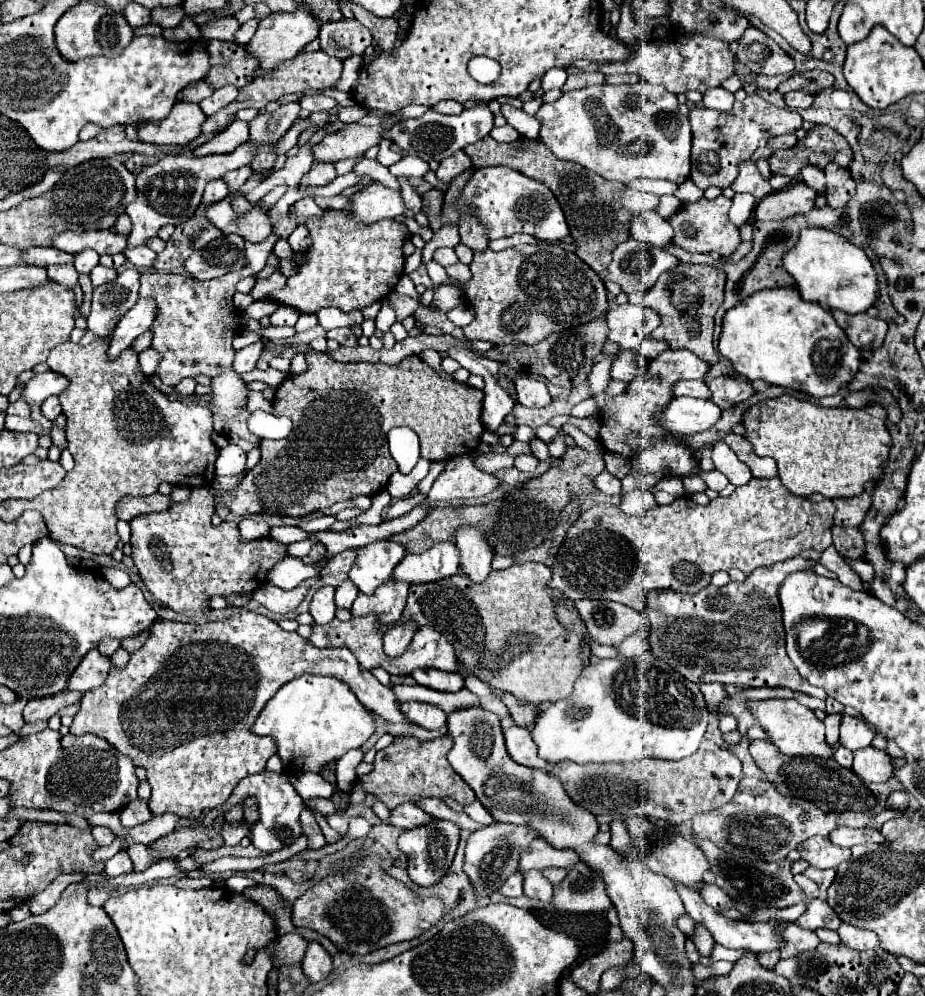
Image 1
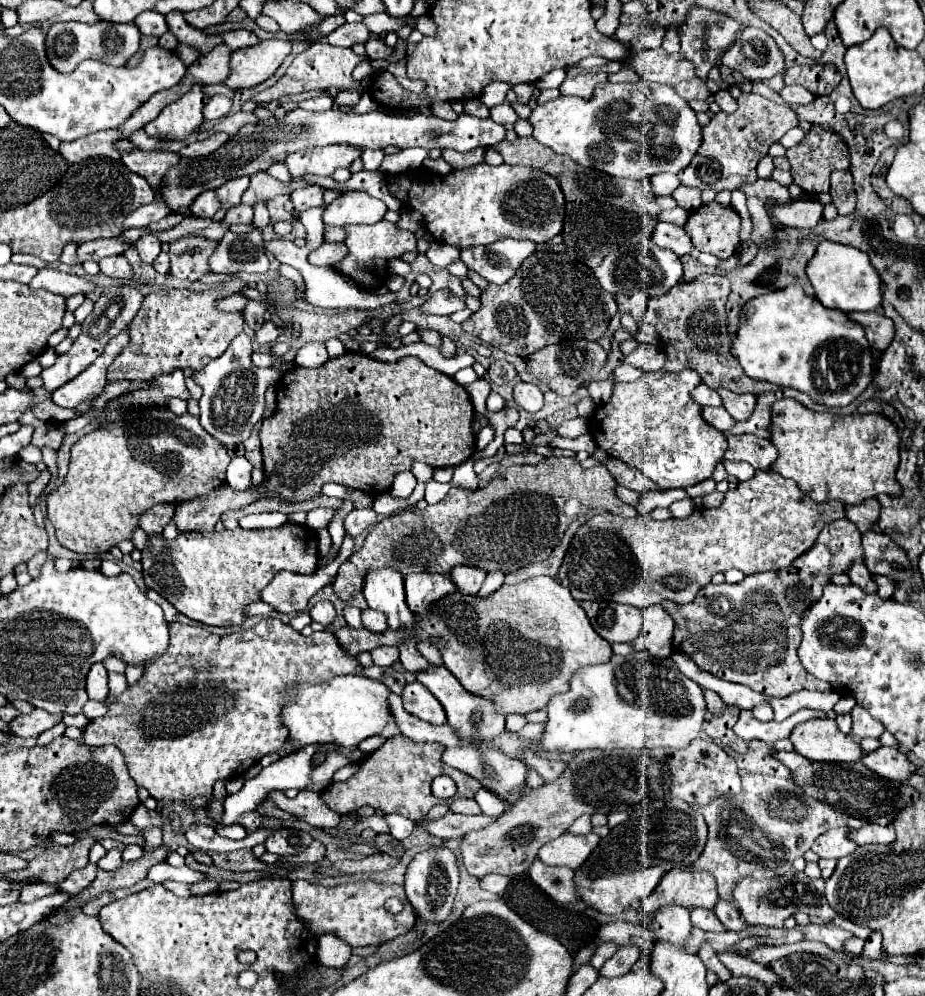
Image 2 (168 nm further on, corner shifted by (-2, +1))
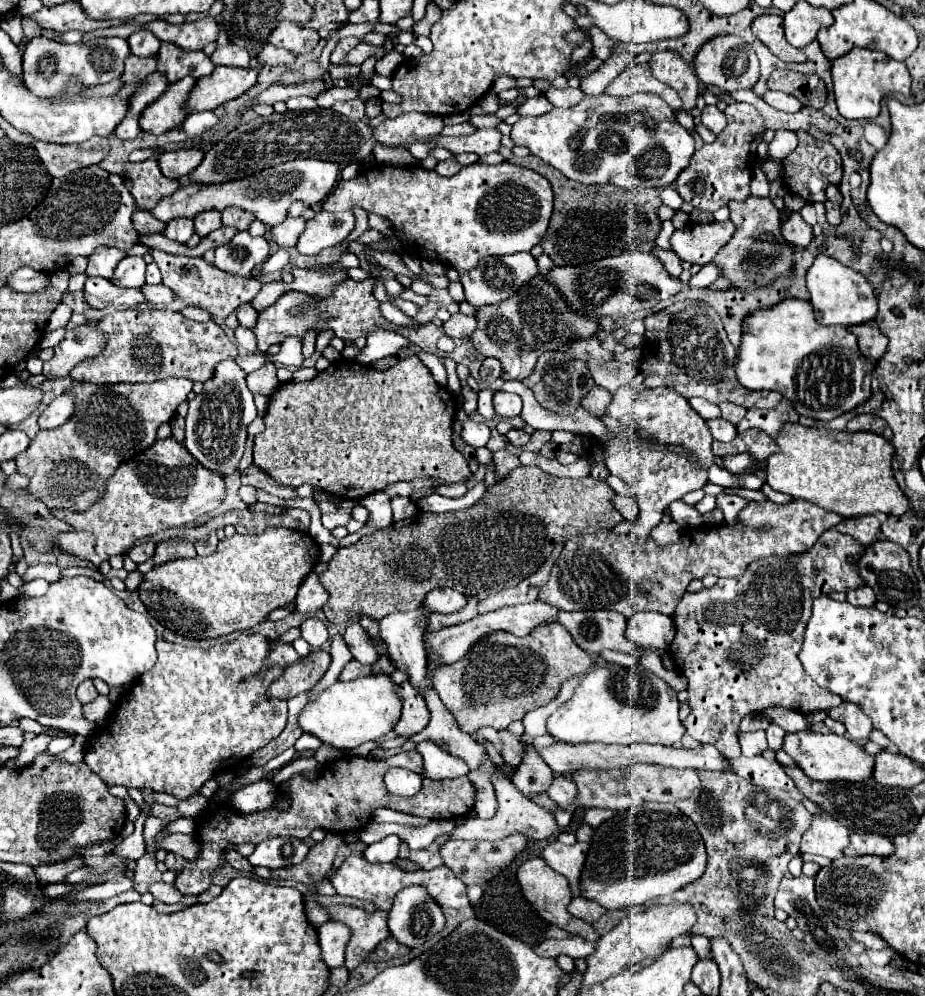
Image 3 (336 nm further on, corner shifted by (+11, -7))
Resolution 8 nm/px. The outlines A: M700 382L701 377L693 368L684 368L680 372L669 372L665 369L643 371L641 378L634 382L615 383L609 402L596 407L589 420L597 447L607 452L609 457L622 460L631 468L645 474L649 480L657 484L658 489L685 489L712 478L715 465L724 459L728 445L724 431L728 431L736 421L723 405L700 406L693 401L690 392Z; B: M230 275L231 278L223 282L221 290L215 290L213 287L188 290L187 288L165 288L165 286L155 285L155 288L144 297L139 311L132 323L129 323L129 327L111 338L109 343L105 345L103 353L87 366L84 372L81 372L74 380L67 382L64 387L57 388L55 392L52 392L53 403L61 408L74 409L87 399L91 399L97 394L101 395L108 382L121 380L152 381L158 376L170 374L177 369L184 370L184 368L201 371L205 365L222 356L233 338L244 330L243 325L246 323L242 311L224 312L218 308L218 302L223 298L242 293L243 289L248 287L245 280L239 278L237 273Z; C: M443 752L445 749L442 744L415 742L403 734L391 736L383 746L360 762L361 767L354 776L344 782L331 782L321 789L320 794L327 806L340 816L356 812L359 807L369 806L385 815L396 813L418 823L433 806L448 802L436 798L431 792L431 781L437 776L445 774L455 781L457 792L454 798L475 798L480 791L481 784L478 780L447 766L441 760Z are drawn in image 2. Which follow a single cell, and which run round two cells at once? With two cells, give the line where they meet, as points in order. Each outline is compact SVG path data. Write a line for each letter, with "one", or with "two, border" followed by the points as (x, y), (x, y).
A: two, border (702, 406), (700, 408), (700, 416), (714, 428), (723, 432)
B: two, border (128, 328), (128, 343), (105, 372), (108, 381)
C: one

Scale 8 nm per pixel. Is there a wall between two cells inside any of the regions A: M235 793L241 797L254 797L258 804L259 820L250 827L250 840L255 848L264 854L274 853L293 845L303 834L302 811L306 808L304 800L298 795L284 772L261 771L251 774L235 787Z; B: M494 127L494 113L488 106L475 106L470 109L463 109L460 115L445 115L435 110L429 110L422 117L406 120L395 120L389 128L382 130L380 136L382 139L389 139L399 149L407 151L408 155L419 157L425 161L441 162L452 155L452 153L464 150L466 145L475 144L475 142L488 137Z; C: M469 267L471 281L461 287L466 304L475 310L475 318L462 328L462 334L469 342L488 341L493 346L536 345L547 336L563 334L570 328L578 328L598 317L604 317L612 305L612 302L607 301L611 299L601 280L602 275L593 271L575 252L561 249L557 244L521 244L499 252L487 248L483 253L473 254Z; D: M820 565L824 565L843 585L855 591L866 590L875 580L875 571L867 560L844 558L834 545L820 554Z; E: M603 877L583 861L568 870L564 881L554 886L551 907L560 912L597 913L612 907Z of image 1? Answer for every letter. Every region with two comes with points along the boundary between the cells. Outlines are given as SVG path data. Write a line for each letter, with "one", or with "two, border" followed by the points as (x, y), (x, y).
A: one
B: one
C: one
D: two, border (846, 558), (845, 560), (867, 587)
E: one

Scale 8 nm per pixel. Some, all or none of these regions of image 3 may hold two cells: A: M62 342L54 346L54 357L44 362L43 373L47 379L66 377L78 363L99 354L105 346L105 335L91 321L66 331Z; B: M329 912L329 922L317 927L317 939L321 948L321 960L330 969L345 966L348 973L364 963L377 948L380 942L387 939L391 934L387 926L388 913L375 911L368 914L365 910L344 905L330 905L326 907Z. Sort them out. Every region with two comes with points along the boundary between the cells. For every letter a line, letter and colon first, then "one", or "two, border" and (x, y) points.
A: one
B: two, border (329, 921), (337, 920), (343, 922), (351, 931), (350, 939), (344, 951), (343, 965)

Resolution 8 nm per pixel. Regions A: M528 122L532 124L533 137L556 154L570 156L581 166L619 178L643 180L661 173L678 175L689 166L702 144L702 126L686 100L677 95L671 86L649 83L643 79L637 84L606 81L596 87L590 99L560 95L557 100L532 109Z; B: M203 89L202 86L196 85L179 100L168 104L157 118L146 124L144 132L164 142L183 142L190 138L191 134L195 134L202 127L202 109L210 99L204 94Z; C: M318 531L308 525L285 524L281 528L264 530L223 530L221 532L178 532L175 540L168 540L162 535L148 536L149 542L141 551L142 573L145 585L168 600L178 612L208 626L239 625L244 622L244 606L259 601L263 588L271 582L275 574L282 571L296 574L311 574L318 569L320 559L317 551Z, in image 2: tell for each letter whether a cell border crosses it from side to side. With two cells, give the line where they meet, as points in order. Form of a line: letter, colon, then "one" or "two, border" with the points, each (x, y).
A: one
B: one
C: one

